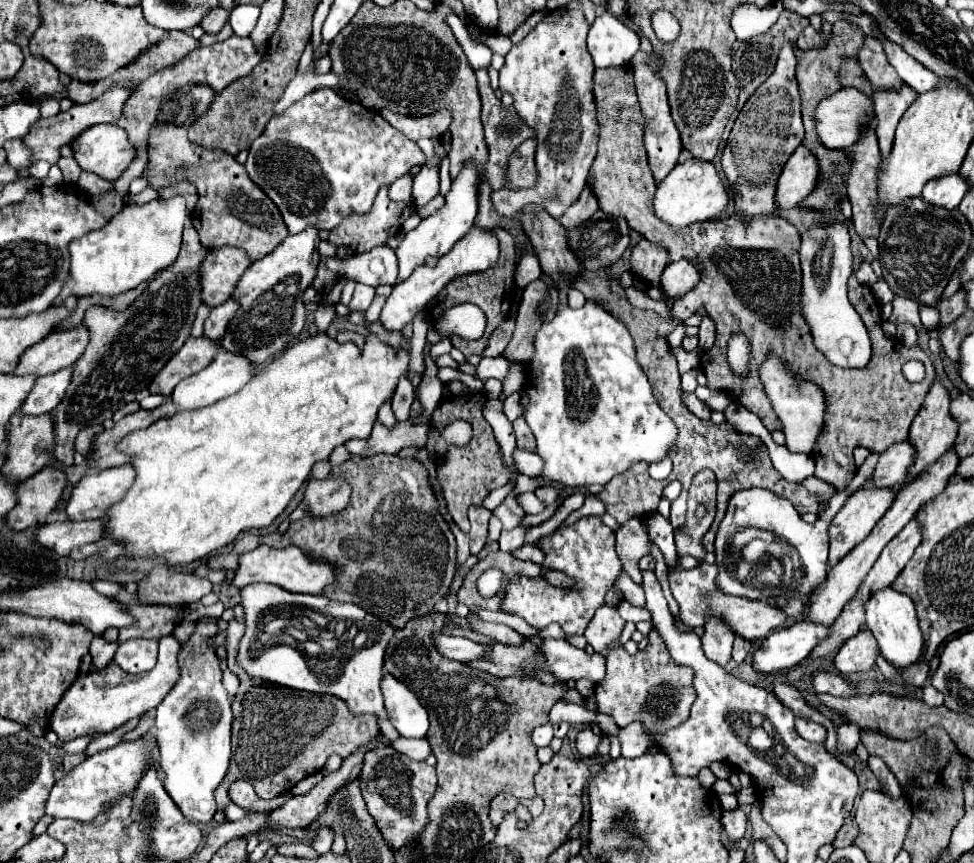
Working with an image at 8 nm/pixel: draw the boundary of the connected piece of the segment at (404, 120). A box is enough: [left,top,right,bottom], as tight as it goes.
[379,109,451,141]

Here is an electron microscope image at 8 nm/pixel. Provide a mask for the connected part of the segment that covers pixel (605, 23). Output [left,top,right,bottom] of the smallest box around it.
[587,13,639,67]

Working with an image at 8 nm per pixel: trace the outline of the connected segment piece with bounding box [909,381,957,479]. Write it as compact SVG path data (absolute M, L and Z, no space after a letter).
M935 381L931 385L931 391L925 395L925 403L921 405L921 411L911 423L909 435L917 449L917 463L909 469L909 479L917 477L927 465L933 463L933 459L937 461L949 449L949 445L953 445L953 439L957 439L957 421L953 419L953 415L949 415L949 403L951 403L951 395L947 387L941 381Z

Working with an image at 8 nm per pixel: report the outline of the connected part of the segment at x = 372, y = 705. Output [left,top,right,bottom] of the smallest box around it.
[237,583,395,718]

